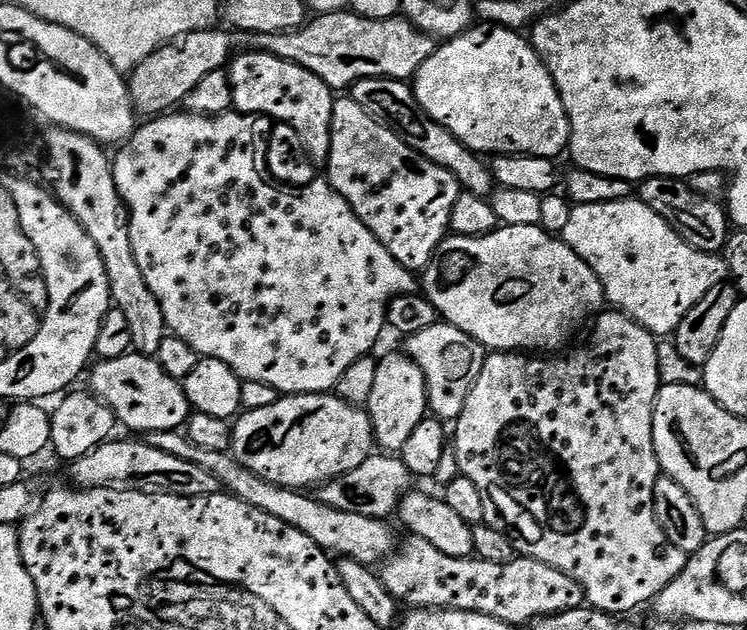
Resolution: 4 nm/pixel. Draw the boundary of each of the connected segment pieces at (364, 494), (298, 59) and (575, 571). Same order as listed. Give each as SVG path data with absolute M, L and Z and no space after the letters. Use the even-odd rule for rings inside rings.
M373 454L362 462L362 466L354 466L346 474L328 480L319 485L318 499L326 506L334 506L334 510L347 510L350 514L388 518L399 509L400 502L413 487L414 477L403 460L396 454Z
M351 10L326 12L313 15L302 27L295 28L292 32L279 32L278 34L254 34L235 30L223 32L222 28L220 26L207 28L201 32L191 32L176 40L171 40L158 50L154 50L154 54L150 54L150 58L146 58L136 67L136 71L131 73L128 80L128 91L132 93L132 106L141 117L151 118L167 114L177 106L183 105L186 94L190 94L190 90L194 90L194 86L198 86L198 82L202 82L202 78L206 78L206 74L214 74L227 69L230 61L241 50L269 52L286 62L294 62L298 66L310 70L310 74L322 78L322 82L326 82L326 86L330 89L348 90L359 80L366 78L411 81L422 66L422 62L426 62L426 58L430 58L430 54L434 54L434 50L438 46L436 37L418 30L400 14L385 20L375 20L359 16L358 13Z
M619 310L601 311L595 317L595 324L592 337L581 348L574 349L569 356L556 354L553 355L556 356L553 360L544 360L548 358L525 354L523 351L489 351L484 358L482 374L478 374L478 382L474 382L466 398L466 406L462 406L462 414L454 422L454 447L460 475L470 478L470 482L478 486L478 494L482 494L485 524L499 532L507 532L519 555L546 562L546 566L554 566L554 570L570 574L570 578L574 578L582 586L584 599L591 607L600 612L624 614L620 612L632 612L643 604L644 607L651 605L655 596L662 594L662 590L666 590L666 586L670 586L670 582L674 582L674 578L682 574L689 553L678 550L678 546L674 546L674 542L666 538L656 517L656 483L662 474L658 454L654 450L654 406L662 387L657 337Z

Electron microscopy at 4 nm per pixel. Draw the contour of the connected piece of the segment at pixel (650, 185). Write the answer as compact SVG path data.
M651 176L649 180L639 181L638 199L650 206L654 214L662 217L687 244L700 252L719 253L730 239L730 221L725 205L720 200L695 192L687 179Z

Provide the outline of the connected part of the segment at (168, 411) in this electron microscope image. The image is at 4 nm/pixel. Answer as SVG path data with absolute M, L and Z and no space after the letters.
M131 351L118 358L97 359L91 365L90 376L91 372L91 394L110 408L117 421L132 431L129 433L175 432L187 425L190 405L184 385L170 378L170 374L166 374L166 370L162 370L160 363L153 357L139 356L137 352Z

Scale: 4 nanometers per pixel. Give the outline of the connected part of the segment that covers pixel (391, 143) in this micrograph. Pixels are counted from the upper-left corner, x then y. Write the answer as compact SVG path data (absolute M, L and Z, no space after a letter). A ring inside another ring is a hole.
M351 98L337 99L332 105L326 171L328 183L346 198L366 230L402 267L413 274L423 273L450 232L450 214L462 191L454 174L406 146L398 133L370 118Z

